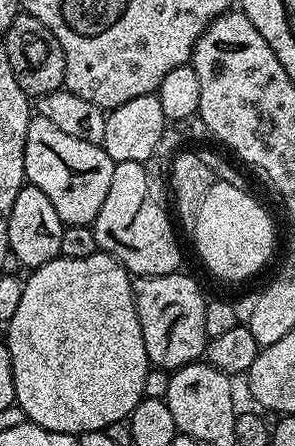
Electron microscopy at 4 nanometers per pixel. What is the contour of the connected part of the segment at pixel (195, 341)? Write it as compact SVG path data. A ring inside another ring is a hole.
M147 275L133 279L133 300L137 306L143 345L154 368L170 373L188 363L196 363L205 354L207 336L203 329L203 313L207 295L189 275Z

